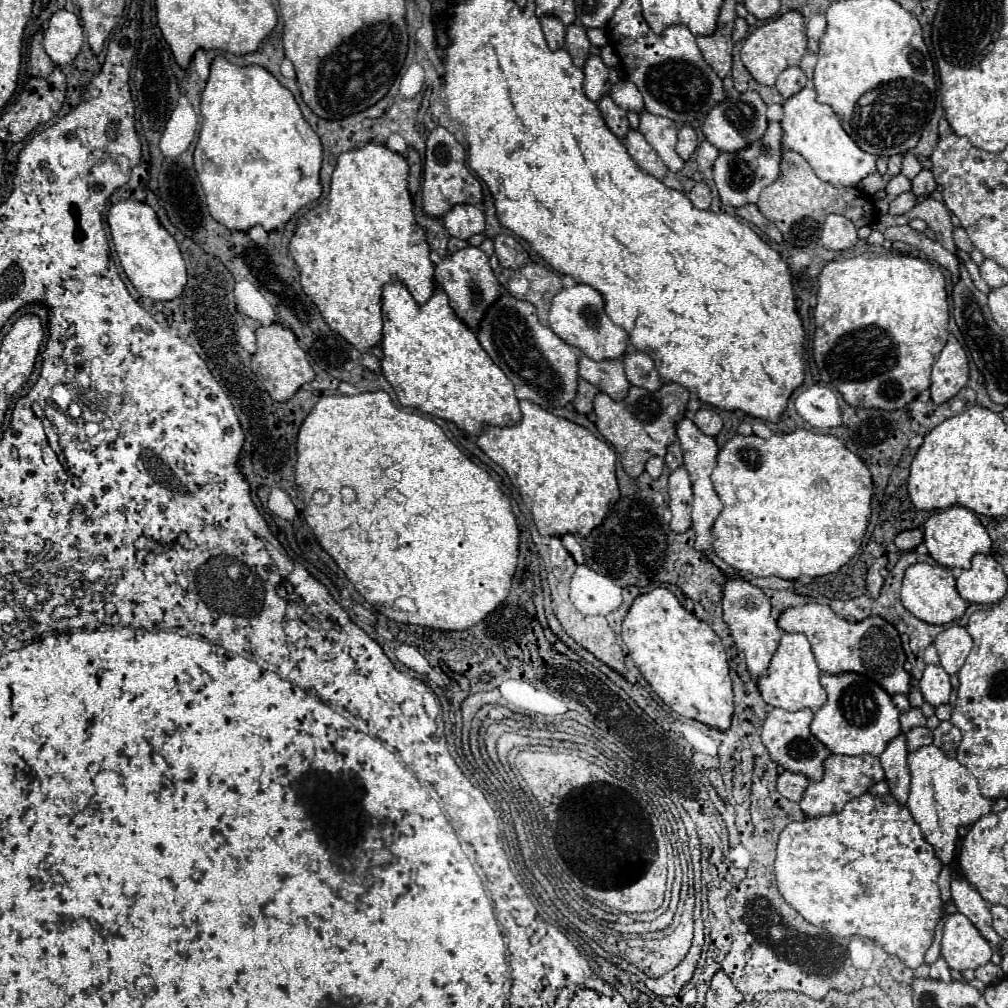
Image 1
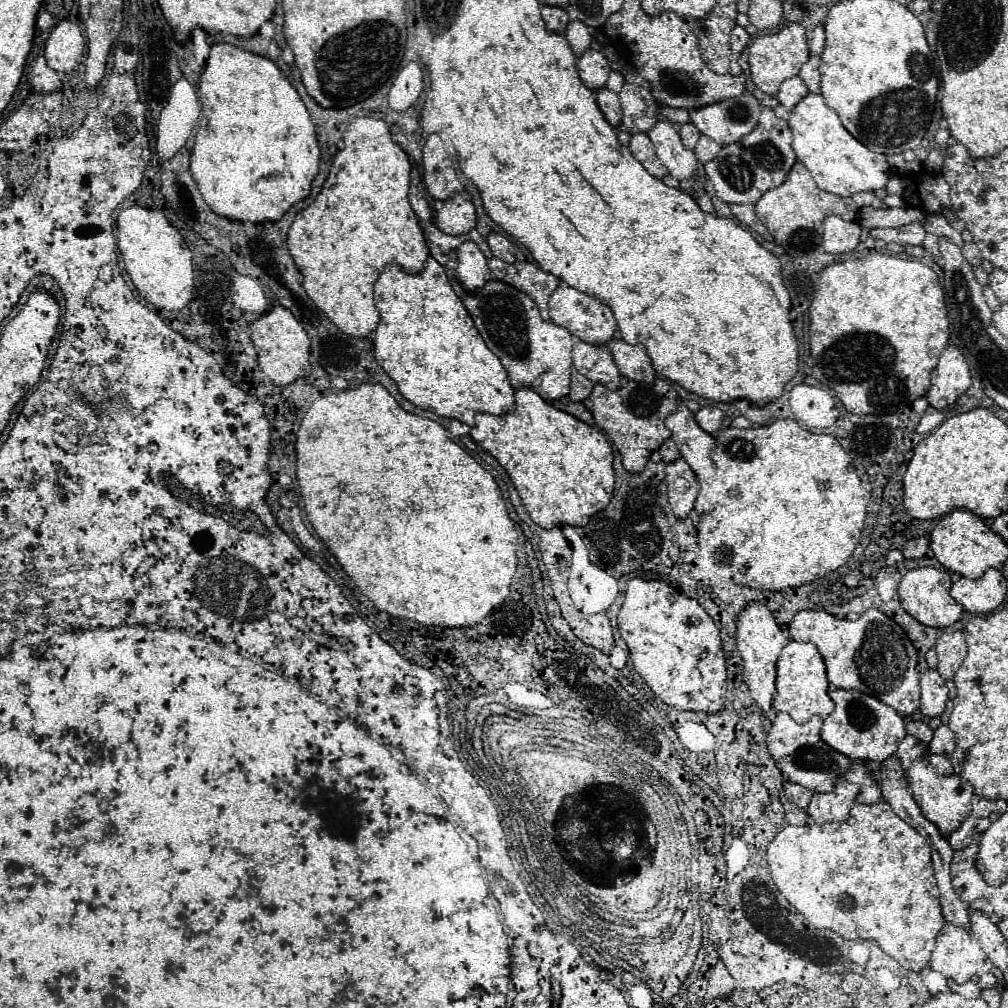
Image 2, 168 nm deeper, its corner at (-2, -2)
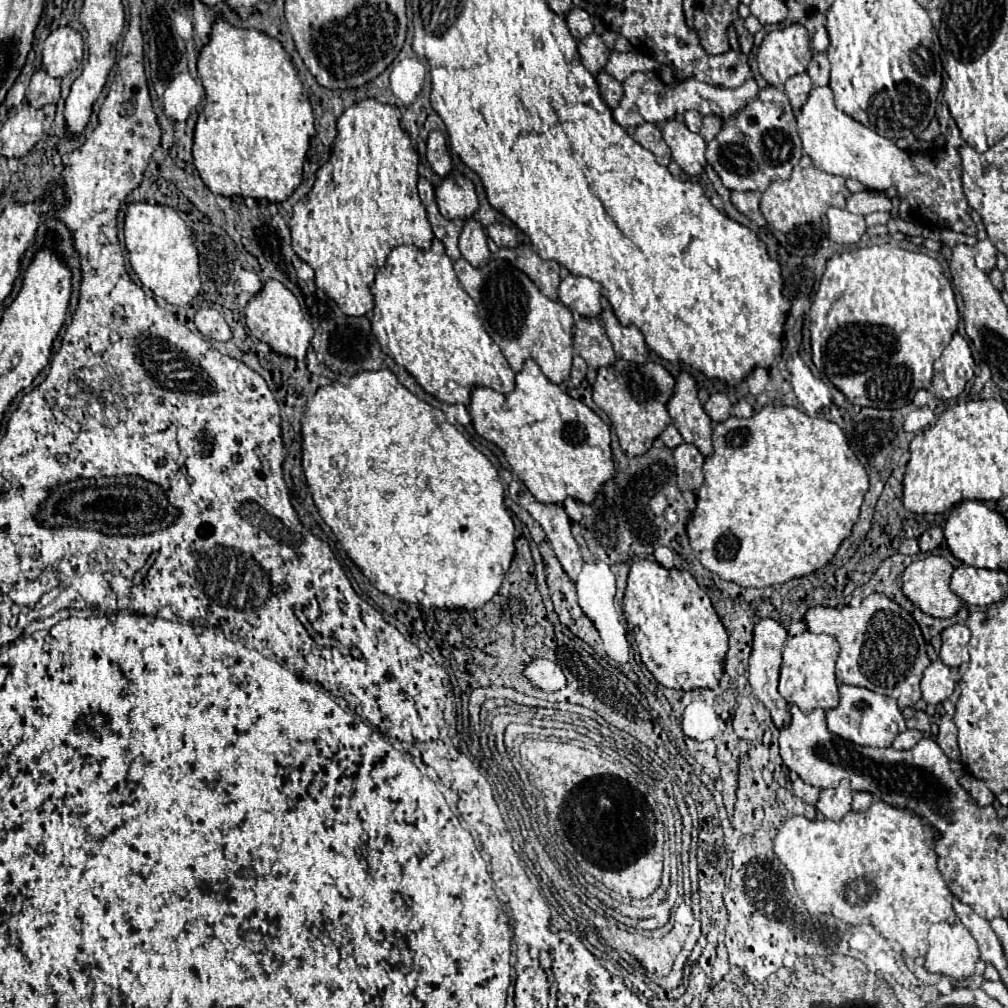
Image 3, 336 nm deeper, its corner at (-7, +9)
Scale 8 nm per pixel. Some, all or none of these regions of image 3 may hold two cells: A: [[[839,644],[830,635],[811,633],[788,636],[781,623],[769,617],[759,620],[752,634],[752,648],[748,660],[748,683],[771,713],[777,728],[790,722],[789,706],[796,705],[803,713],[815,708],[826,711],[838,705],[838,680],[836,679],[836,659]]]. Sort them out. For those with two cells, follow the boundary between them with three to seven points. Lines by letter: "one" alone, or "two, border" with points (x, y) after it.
A: two, border (788, 636), (781, 648), (781, 664), (777, 683), (778, 692), (788, 706)

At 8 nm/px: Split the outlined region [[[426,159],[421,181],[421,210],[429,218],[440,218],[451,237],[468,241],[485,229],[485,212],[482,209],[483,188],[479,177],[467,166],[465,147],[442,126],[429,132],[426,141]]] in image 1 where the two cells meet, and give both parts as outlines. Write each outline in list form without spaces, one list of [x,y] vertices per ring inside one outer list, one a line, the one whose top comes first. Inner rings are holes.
[[[442,126],[429,132],[426,141],[426,159],[421,181],[421,210],[429,218],[443,218],[454,206],[471,203],[482,206],[483,188],[479,177],[467,166],[465,147]]]
[[[471,203],[454,206],[441,219],[450,236],[459,240],[468,241],[468,238],[482,234],[485,229],[485,212],[482,206]]]

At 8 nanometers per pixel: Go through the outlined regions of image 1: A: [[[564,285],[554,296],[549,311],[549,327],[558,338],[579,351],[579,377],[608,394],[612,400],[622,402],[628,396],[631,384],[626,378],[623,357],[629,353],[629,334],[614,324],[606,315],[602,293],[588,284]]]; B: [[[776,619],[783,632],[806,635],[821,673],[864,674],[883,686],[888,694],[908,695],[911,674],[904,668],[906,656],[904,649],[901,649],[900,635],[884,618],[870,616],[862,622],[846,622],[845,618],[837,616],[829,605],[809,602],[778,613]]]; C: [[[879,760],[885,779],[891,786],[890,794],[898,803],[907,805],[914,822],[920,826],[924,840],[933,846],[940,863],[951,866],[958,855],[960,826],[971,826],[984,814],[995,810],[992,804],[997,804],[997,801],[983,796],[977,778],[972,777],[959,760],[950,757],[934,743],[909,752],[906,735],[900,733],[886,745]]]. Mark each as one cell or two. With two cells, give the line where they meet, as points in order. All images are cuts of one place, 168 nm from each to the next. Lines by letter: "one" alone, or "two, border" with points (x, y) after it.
A: two, border (579, 353), (583, 353), (595, 361), (622, 359)
B: one
C: two, border (909, 752), (906, 757), (910, 777), (906, 804)

